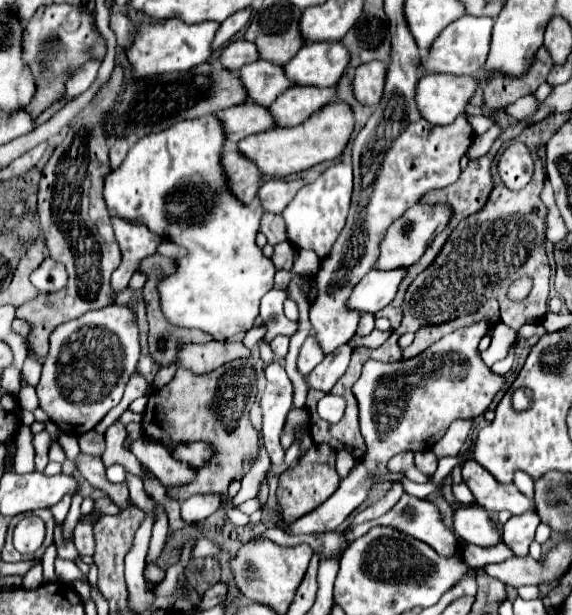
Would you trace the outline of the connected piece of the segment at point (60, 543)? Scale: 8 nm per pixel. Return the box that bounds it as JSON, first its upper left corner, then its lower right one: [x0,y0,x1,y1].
[55,527,77,559]

